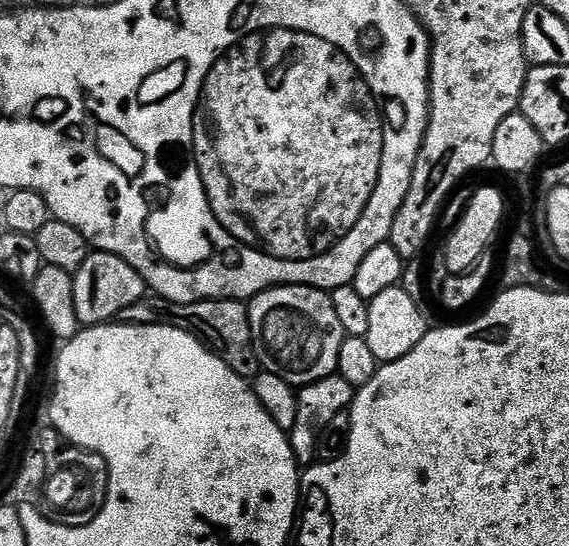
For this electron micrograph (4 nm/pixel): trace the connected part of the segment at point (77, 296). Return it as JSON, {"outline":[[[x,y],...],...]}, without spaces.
{"outline":[[[92,250],[81,269],[73,273],[73,305],[84,328],[110,324],[119,316],[121,309],[129,309],[129,305],[140,302],[148,291],[137,269],[108,251]]]}

